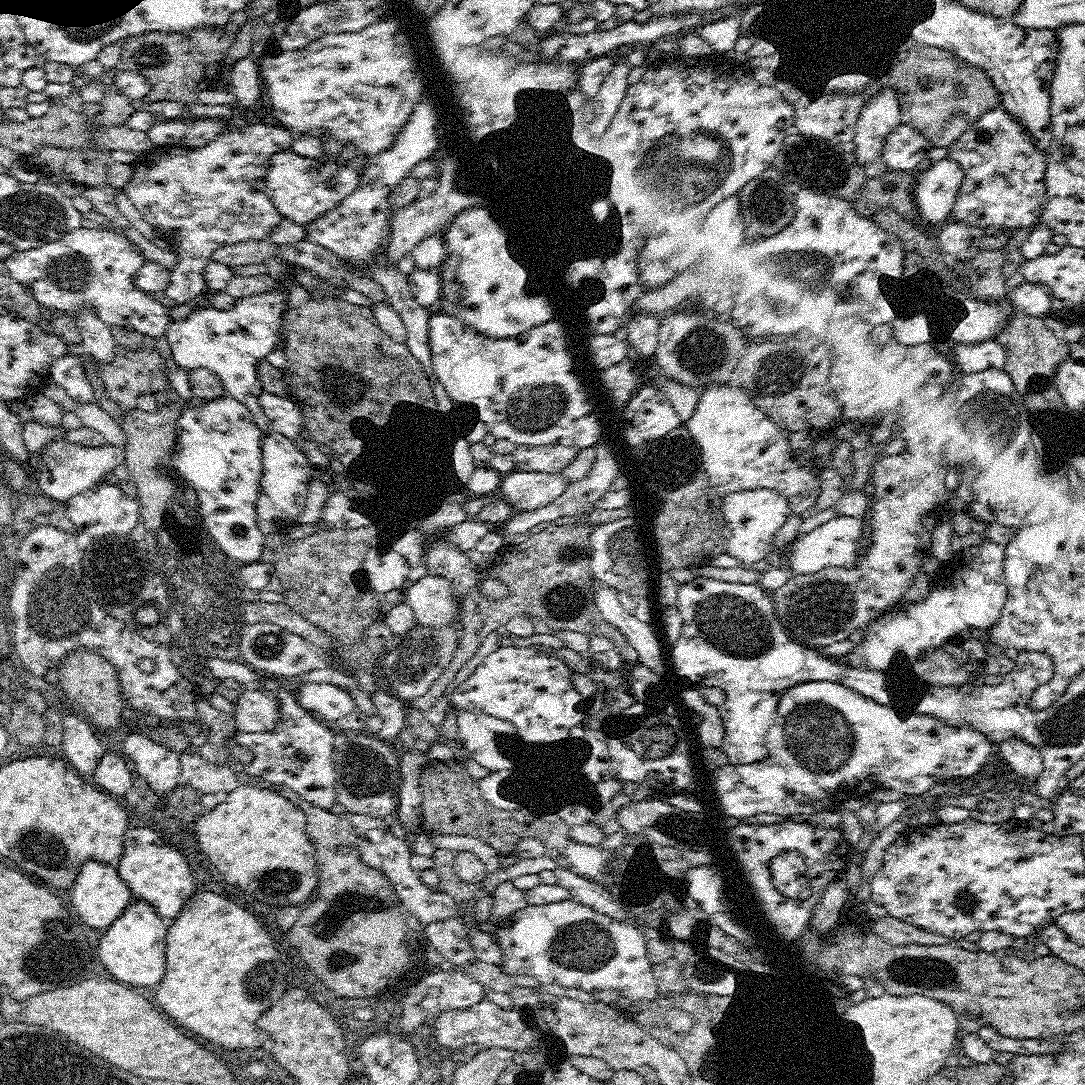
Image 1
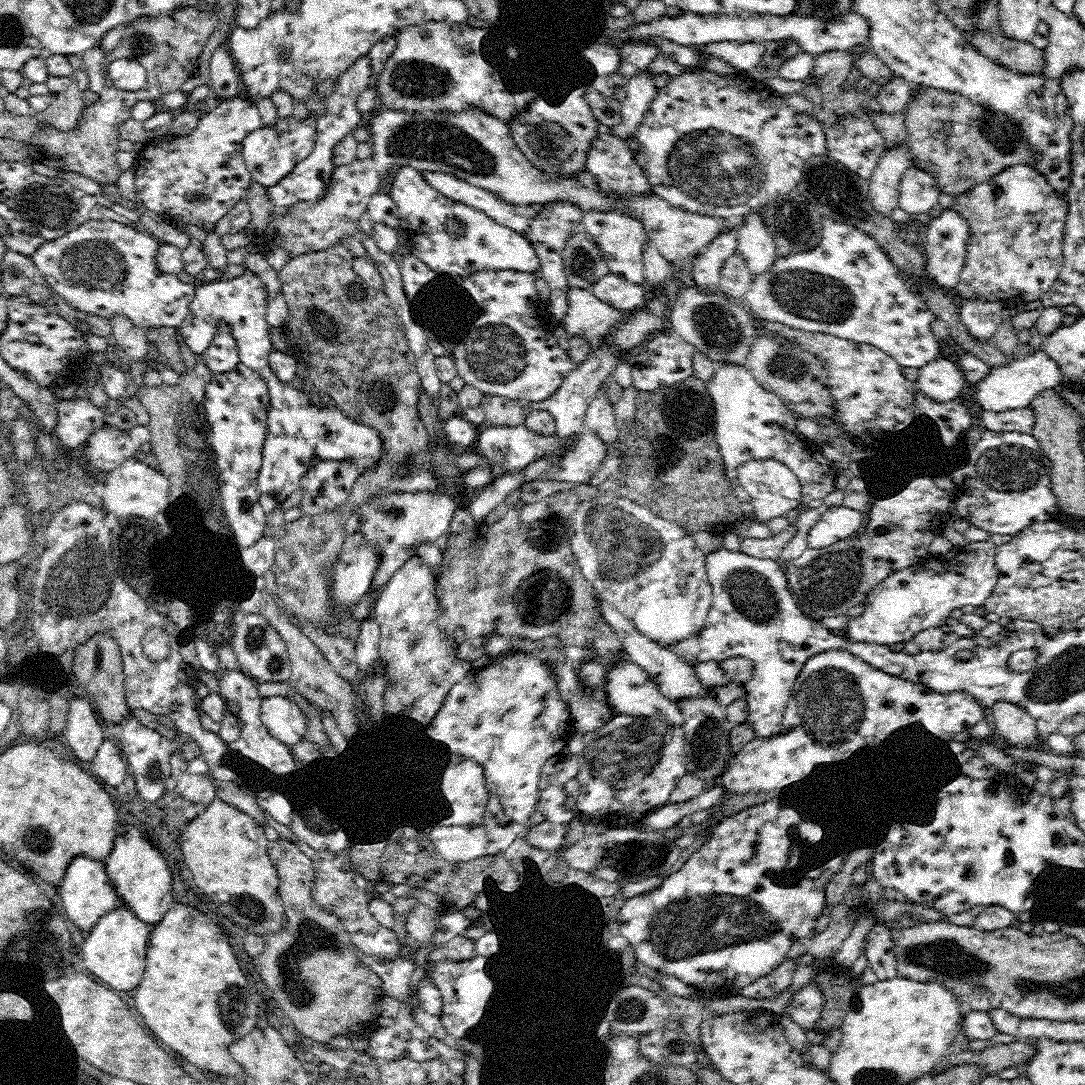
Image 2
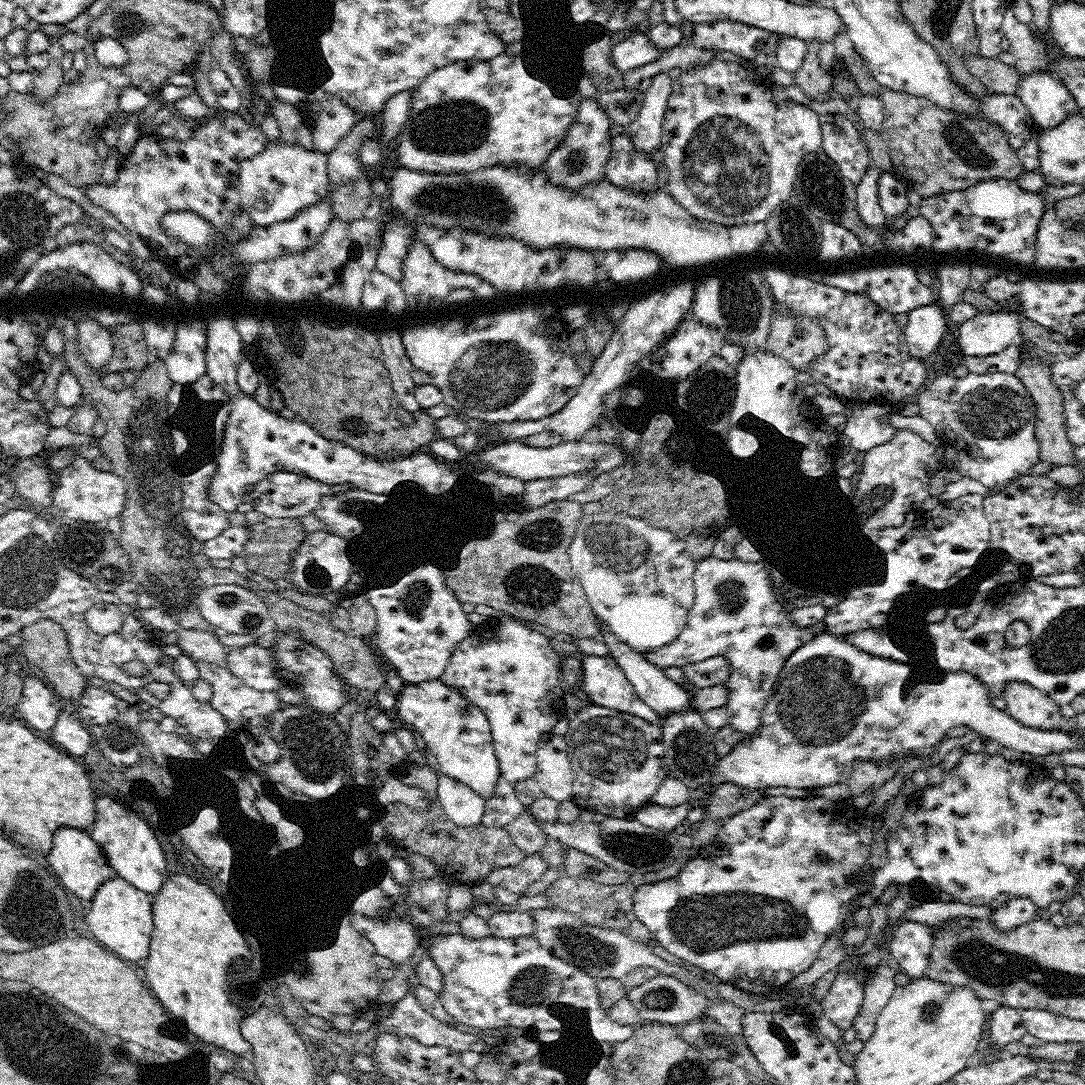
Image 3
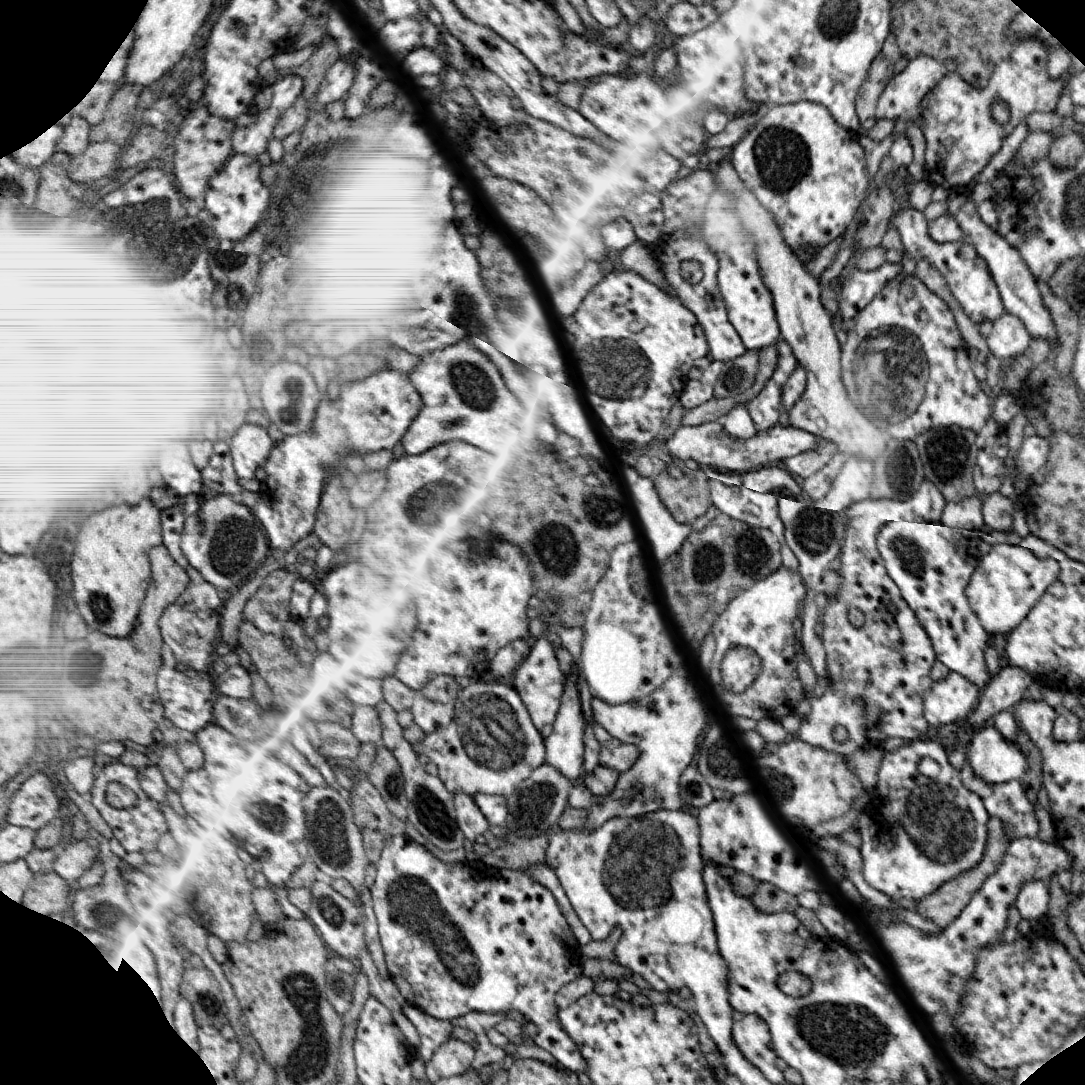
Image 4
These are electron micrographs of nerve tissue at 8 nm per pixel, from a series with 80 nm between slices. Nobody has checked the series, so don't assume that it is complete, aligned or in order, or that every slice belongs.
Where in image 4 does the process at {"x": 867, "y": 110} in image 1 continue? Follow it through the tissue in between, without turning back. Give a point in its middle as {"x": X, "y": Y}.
{"x": 967, "y": 515}

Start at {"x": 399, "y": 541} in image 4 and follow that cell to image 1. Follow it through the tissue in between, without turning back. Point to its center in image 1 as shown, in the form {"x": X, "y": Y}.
{"x": 436, "y": 607}

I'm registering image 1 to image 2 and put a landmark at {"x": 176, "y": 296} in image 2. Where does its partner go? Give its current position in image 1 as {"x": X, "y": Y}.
{"x": 158, "y": 313}

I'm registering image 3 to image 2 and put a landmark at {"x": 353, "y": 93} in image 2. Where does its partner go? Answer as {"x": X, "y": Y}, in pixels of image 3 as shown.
{"x": 371, "y": 139}

